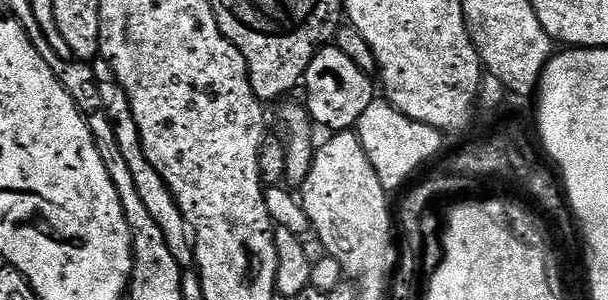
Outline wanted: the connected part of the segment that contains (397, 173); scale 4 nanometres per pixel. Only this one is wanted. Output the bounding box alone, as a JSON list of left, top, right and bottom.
[357,99,444,191]

